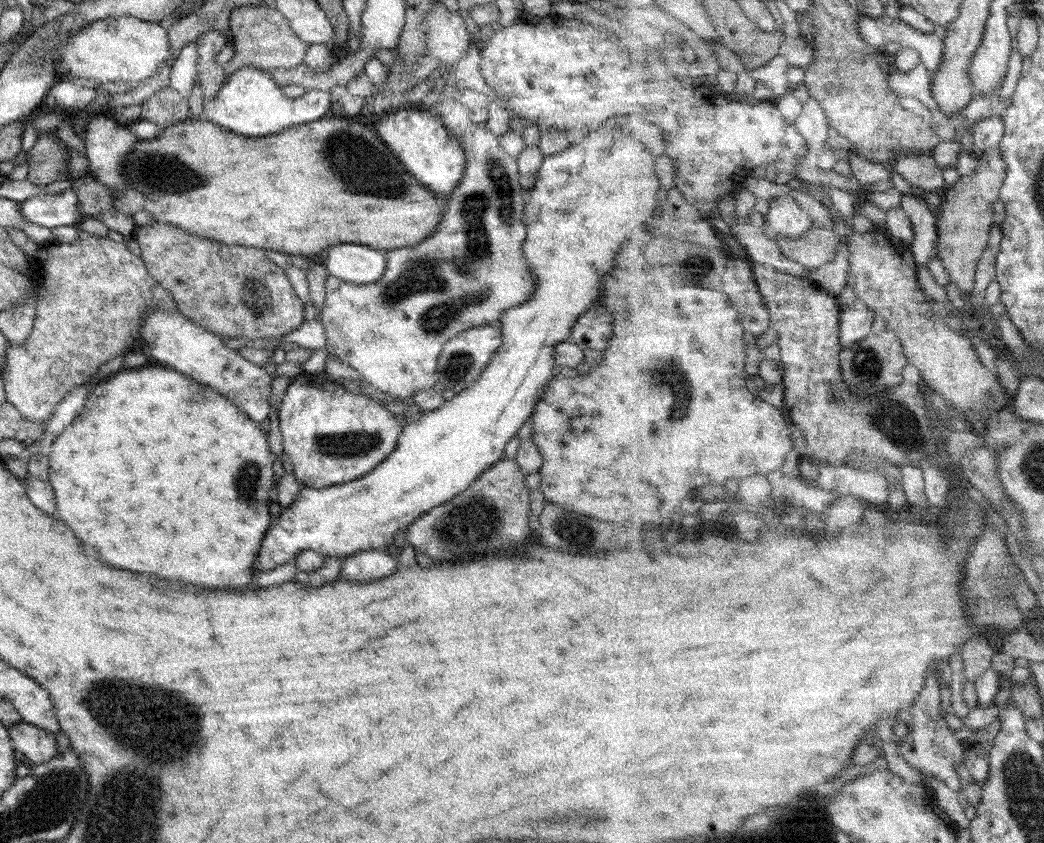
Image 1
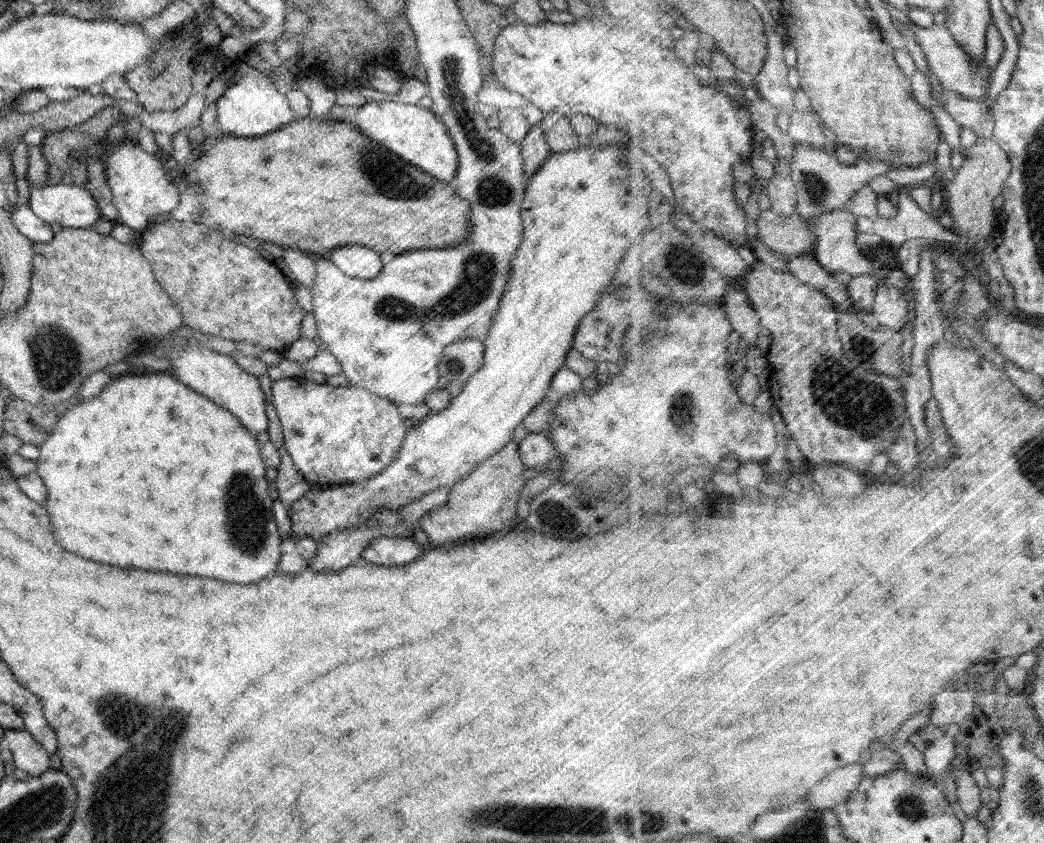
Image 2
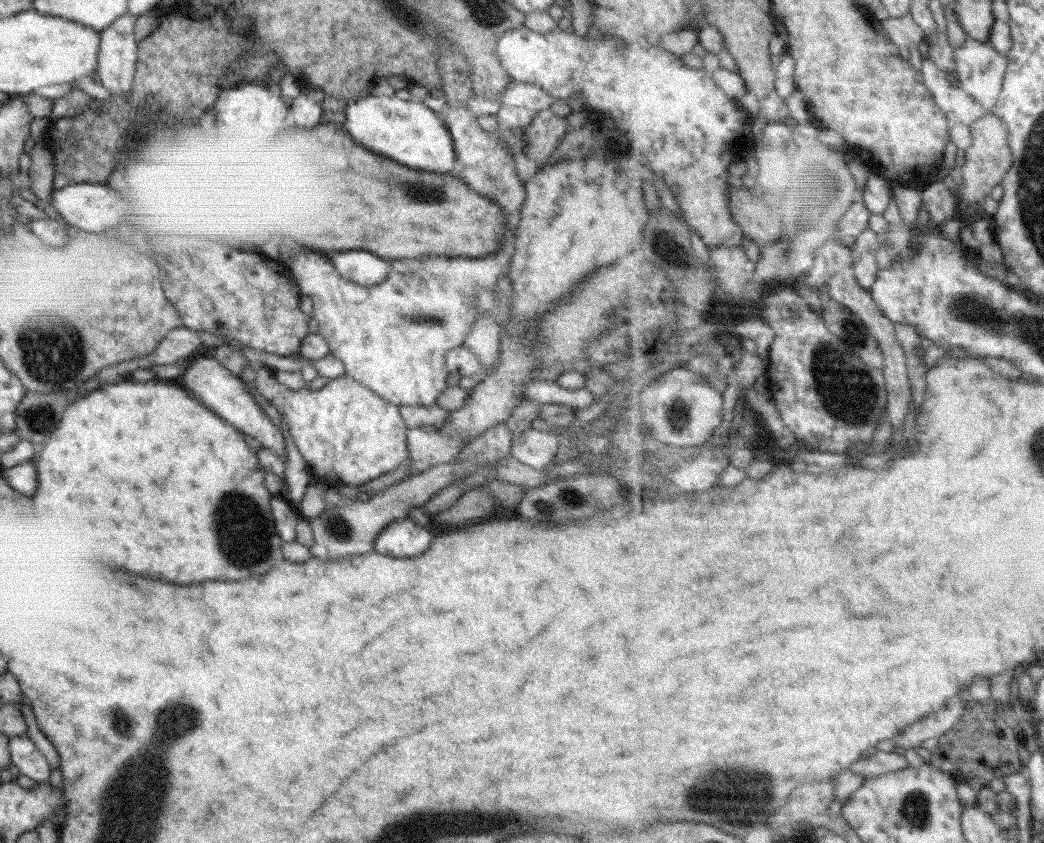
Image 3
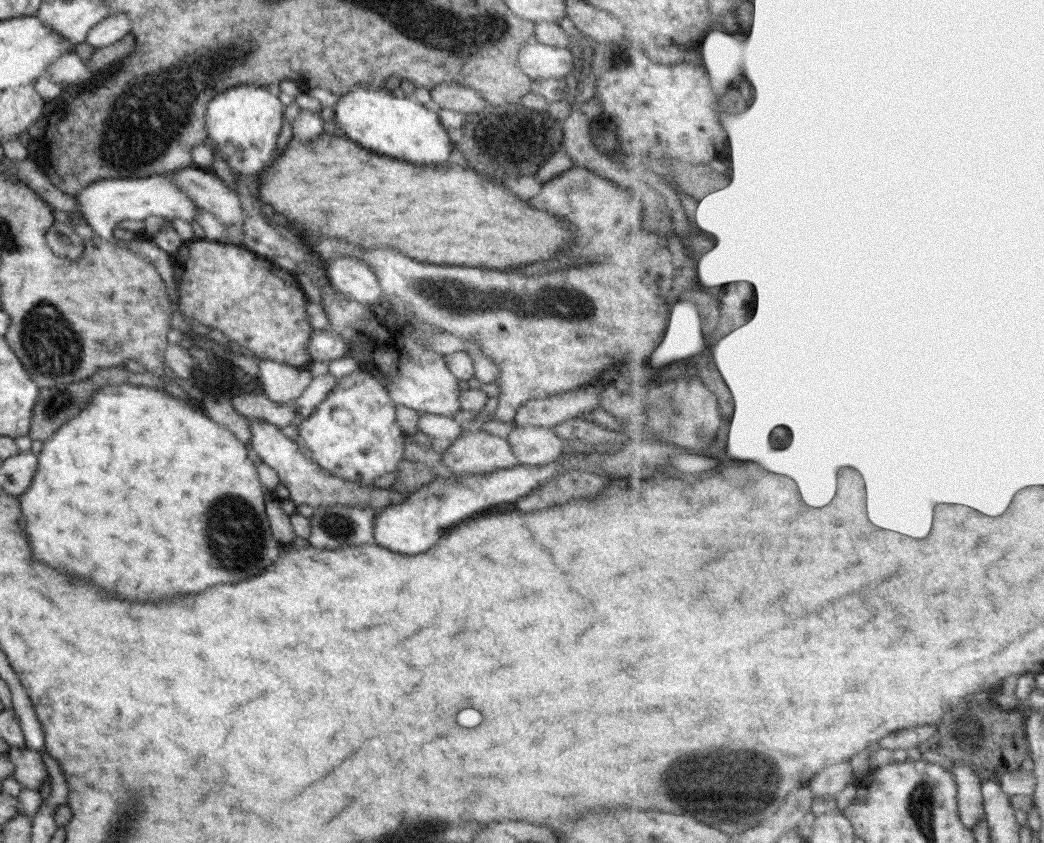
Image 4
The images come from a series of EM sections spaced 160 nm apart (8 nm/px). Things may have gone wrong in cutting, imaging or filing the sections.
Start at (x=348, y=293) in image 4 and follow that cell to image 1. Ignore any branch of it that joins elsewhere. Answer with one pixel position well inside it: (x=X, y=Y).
(x=353, y=264)

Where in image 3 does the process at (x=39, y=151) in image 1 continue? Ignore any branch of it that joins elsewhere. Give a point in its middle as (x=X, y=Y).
(x=308, y=0)

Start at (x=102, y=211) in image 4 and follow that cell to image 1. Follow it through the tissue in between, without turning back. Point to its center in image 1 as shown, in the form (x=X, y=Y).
(x=49, y=211)

